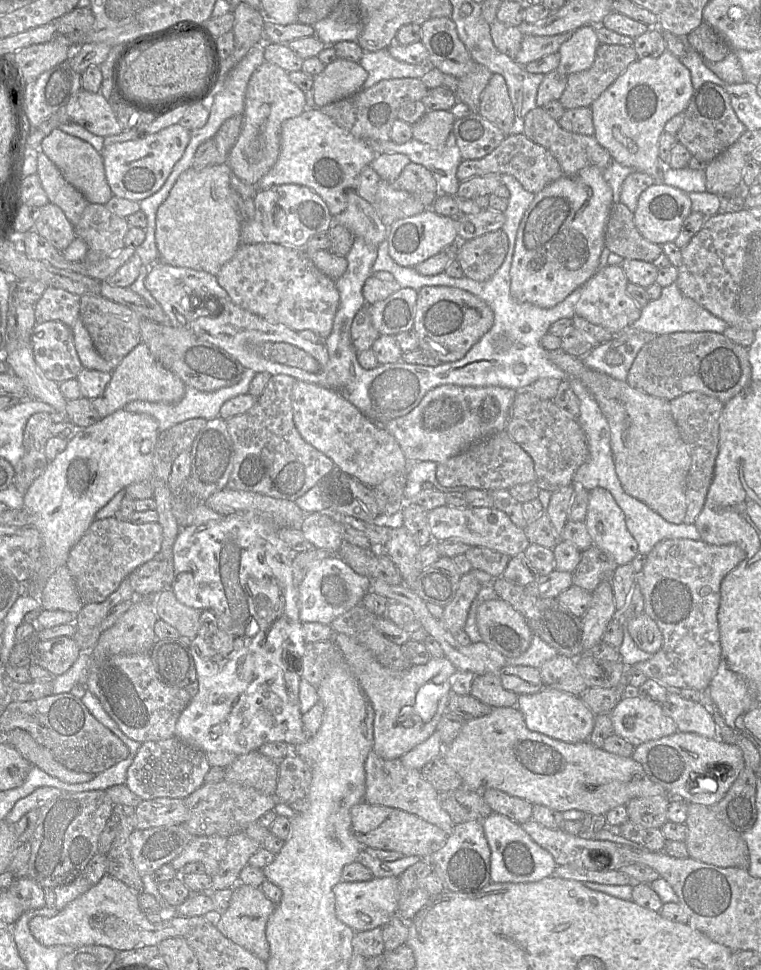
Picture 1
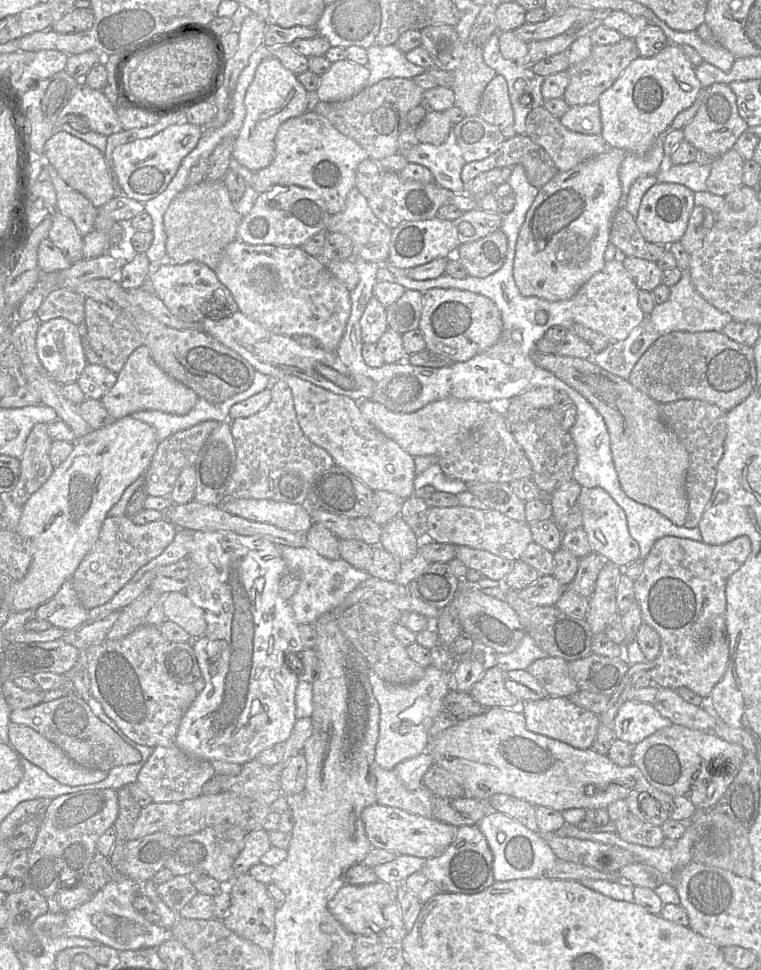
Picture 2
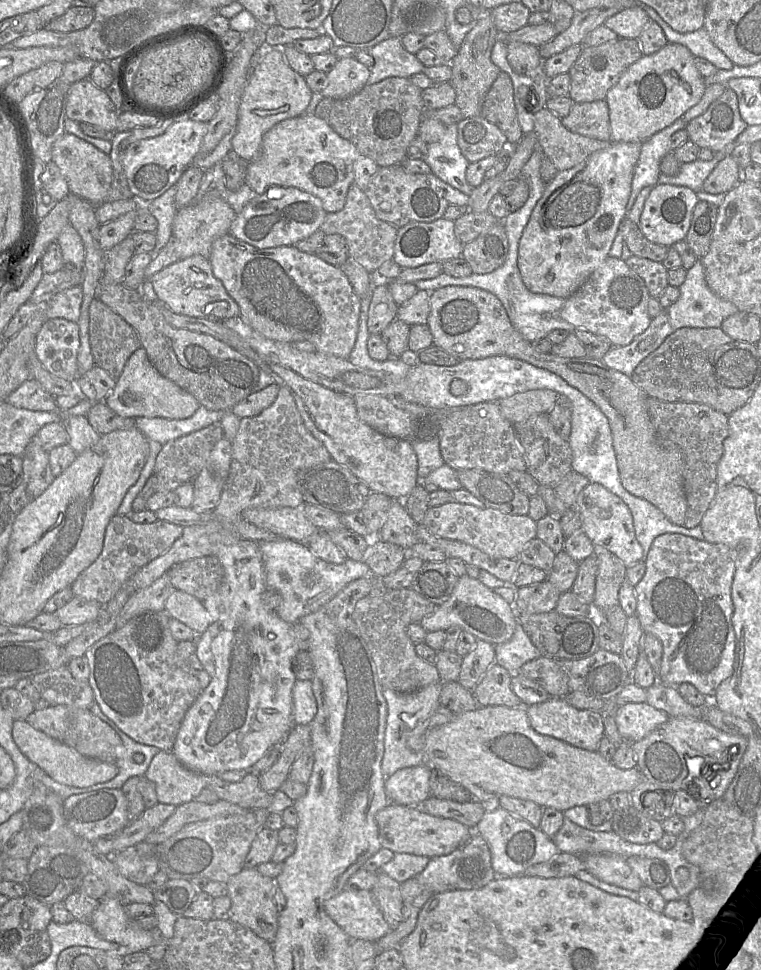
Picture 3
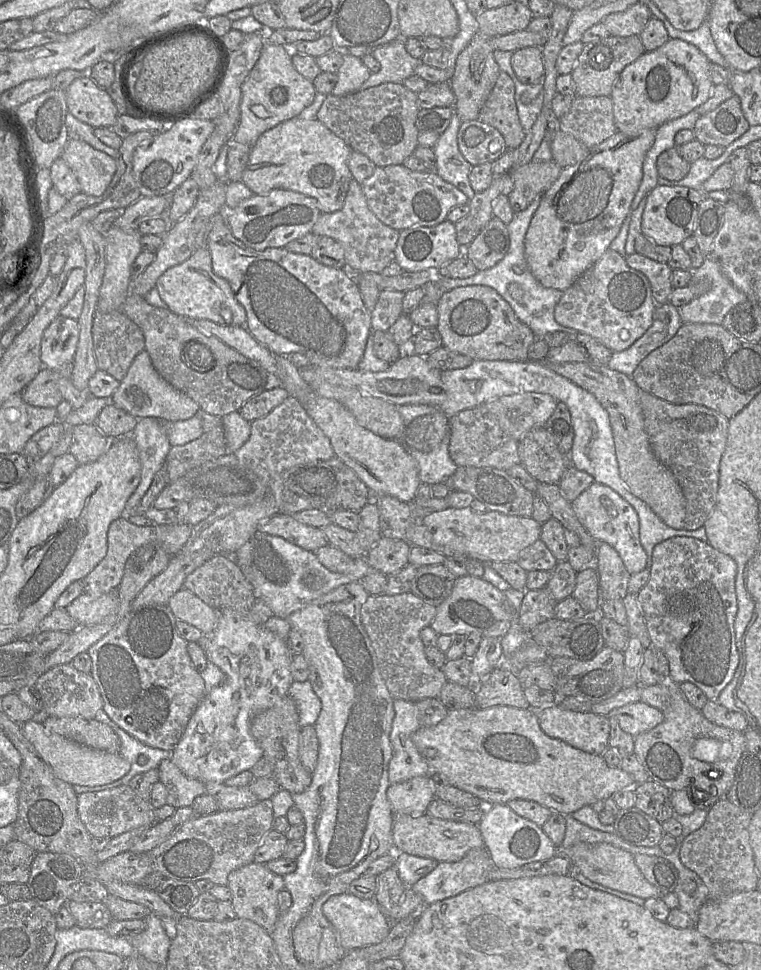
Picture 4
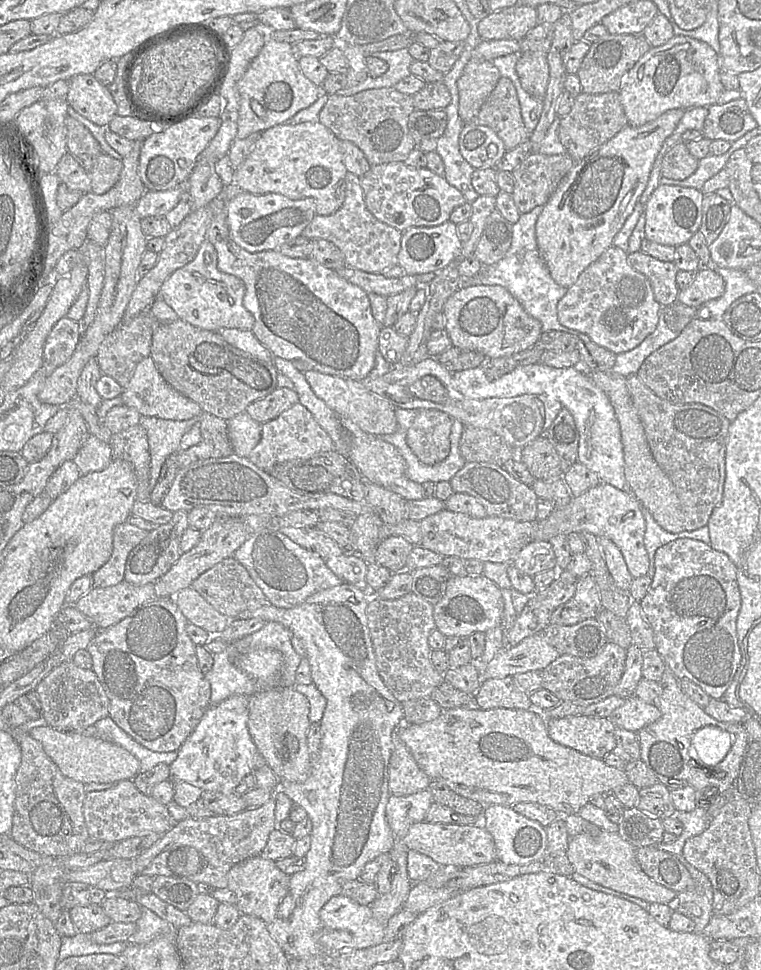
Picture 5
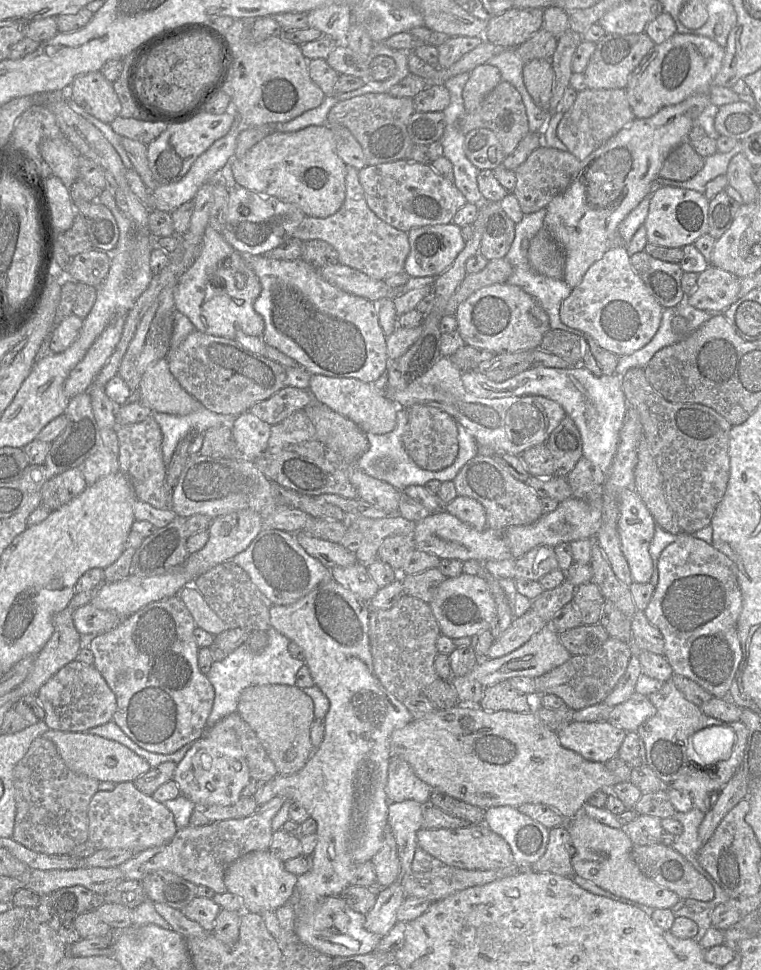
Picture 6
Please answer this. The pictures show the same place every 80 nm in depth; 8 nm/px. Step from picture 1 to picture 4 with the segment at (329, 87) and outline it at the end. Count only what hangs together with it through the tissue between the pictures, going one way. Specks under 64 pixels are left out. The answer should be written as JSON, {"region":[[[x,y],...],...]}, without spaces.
{"region":[[[343,54],[343,63],[336,74],[338,79],[331,94],[344,96],[359,91],[371,72],[360,58]]]}

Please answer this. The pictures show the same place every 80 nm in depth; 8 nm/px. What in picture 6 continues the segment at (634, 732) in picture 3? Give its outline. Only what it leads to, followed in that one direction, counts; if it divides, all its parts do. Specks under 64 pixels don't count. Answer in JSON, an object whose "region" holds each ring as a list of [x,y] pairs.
{"region":[[[636,691],[624,702],[613,707],[608,722],[625,730],[626,732],[636,732],[638,727],[656,714],[656,708],[647,696]]]}

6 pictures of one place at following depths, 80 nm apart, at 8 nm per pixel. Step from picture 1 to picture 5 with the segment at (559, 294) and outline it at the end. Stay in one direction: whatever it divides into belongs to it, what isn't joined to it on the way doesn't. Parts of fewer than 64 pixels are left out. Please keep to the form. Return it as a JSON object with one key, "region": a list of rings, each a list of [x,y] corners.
{"region":[[[684,109],[669,110],[642,126],[626,125],[614,137],[575,162],[556,190],[545,203],[536,222],[536,241],[539,254],[552,279],[560,286],[571,287],[581,273],[613,243],[614,237],[630,216],[645,190],[652,167],[664,141],[673,133]]]}

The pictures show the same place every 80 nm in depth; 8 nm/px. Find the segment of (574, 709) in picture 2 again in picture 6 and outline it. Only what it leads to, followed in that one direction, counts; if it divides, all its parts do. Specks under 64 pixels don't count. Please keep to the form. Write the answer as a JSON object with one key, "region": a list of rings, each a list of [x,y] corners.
{"region":[[[572,721],[557,732],[560,744],[583,758],[606,763],[618,756],[627,732],[608,721]]]}

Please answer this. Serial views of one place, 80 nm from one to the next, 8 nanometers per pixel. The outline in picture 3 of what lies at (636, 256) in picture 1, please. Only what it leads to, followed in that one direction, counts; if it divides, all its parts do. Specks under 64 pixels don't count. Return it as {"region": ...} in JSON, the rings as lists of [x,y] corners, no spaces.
{"region":[[[627,216],[621,221],[617,233],[622,236],[624,244],[634,256],[662,263],[668,254],[669,247],[649,241],[640,227]]]}

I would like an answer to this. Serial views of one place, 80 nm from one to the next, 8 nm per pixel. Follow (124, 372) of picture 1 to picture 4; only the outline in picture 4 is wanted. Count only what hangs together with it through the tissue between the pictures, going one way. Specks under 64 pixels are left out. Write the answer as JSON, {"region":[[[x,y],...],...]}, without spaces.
{"region":[[[147,351],[133,360],[119,387],[111,396],[112,404],[137,419],[153,417],[161,421],[182,421],[193,417],[200,406],[187,394],[168,383],[155,369]]]}

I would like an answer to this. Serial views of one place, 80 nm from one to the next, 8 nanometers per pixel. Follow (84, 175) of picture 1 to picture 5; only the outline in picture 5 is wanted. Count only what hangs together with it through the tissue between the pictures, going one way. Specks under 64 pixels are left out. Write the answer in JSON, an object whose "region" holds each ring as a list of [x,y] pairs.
{"region":[[[102,153],[91,163],[82,163],[90,180],[90,191],[102,195],[109,191],[119,180],[122,170],[122,161],[117,160],[106,153]]]}

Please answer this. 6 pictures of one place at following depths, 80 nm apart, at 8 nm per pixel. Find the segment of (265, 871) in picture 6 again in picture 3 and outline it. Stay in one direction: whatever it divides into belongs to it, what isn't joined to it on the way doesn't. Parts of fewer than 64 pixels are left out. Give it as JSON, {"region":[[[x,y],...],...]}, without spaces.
{"region":[[[256,868],[243,869],[232,876],[227,883],[231,900],[230,920],[252,930],[257,936],[272,944],[278,929],[279,910],[274,895],[277,889],[275,879],[262,875]]]}

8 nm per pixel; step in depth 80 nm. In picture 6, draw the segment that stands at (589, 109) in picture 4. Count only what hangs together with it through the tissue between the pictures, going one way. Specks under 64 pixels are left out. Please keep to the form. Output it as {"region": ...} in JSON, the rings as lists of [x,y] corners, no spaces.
{"region":[[[587,88],[578,92],[572,107],[564,113],[557,127],[557,136],[567,147],[568,152],[583,161],[633,120],[635,116],[629,105],[625,89]]]}

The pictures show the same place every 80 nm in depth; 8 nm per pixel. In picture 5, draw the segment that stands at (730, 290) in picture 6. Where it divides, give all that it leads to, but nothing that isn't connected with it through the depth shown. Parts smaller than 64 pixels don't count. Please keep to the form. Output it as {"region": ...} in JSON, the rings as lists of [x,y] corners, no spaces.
{"region":[[[702,267],[696,272],[694,281],[678,294],[677,301],[695,308],[705,302],[721,297],[725,292],[725,282],[716,271]]]}

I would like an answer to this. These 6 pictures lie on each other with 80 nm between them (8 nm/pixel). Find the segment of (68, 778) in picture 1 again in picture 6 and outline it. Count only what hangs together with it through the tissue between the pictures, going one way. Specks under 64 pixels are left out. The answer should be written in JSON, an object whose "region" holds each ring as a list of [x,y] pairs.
{"region":[[[53,729],[47,730],[43,733],[44,739],[52,741],[61,758],[63,759],[66,766],[73,772],[78,774],[84,774],[88,777],[94,778],[100,782],[127,782],[135,781],[138,777],[145,774],[151,769],[149,763],[135,752],[124,746],[123,744],[102,738],[100,736],[84,733],[84,732],[63,732]]]}

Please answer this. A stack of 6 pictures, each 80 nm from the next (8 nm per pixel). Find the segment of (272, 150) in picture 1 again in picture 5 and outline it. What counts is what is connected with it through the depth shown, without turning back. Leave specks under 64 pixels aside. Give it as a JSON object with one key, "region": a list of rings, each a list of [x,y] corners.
{"region":[[[268,41],[237,83],[240,95],[236,138],[244,139],[275,125],[288,122],[297,112],[312,105],[322,94],[301,72],[294,44]]]}

